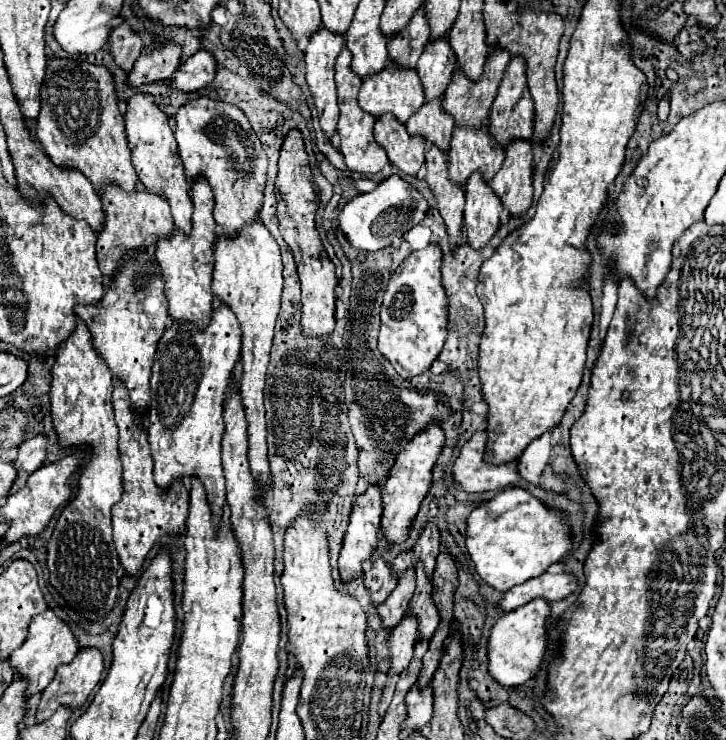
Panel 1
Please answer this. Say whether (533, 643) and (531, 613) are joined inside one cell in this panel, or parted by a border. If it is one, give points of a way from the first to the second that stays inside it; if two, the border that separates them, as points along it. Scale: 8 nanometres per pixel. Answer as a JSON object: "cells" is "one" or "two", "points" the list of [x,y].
{"cells":"one","points":[[529,628]]}

